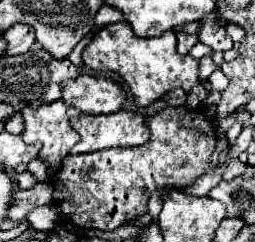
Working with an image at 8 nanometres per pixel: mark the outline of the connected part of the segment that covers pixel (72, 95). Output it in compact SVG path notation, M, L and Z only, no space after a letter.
M80 74L74 80L64 80L62 100L84 114L112 114L124 104L124 90L110 78Z

